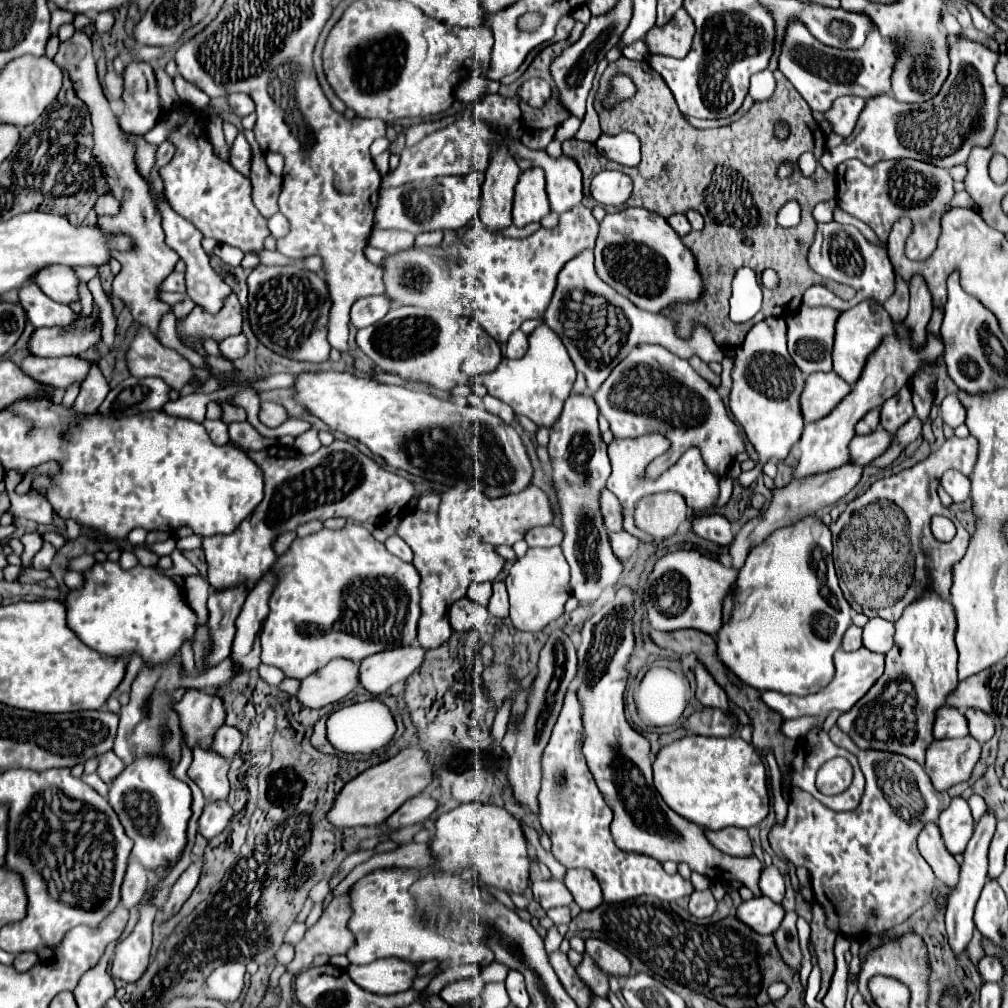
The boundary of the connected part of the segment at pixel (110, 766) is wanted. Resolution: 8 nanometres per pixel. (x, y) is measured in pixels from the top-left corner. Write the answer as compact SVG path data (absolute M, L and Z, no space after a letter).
M108 752L108 754L100 756L98 774L100 774L100 778L104 778L106 784L110 784L114 778L118 778L120 772L124 772L124 768L126 768L126 764L114 752Z

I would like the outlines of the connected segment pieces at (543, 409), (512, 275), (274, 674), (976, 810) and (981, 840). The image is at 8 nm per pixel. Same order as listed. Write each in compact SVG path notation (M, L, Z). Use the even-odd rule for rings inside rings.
M540 324L528 336L528 352L518 360L502 360L496 374L488 374L488 378L476 378L476 384L484 384L488 394L506 402L516 414L528 416L536 424L544 424L546 428L556 422L560 416L564 400L570 396L572 384L576 380L576 368L558 338L558 334L548 326Z
M580 204L568 214L562 214L560 224L552 230L540 228L522 240L482 230L482 234L466 246L412 246L386 256L382 264L384 294L396 306L424 306L448 310L456 316L472 316L496 342L506 342L524 320L544 318L544 310L550 306L556 288L558 272L582 250L594 248L596 236L598 222L592 218L590 208ZM504 258L508 258L508 266L504 266Z
M263 663L258 667L258 672L260 677L268 682L271 686L280 686L280 682L286 678L284 676L284 672L278 668L274 668L274 666L265 665Z
M972 794L972 796L968 798L968 804L970 804L970 810L972 810L972 816L976 816L976 822L978 822L978 818L980 818L980 816L984 814L984 810L986 810L984 798L978 796L978 794Z
M986 810L986 814L980 818L980 822L976 824L976 830L974 830L974 836L972 840L968 842L966 850L964 850L964 864L962 864L962 872L960 872L960 882L956 886L956 890L950 894L948 898L948 910L946 910L946 932L948 932L948 944L954 952L954 956L960 956L968 942L972 940L972 932L974 932L974 906L976 906L976 900L980 896L980 890L984 888L984 882L988 880L988 848L990 848L990 842L994 838L994 832L996 832L996 816L994 816L994 810Z

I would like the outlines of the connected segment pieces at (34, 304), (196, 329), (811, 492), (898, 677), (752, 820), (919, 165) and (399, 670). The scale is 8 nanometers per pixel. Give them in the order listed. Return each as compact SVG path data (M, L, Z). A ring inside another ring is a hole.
M34 282L24 284L18 290L18 302L26 310L28 320L32 322L34 328L40 328L40 326L70 326L78 318L70 310L70 306L50 300L46 294L42 294L38 284L34 284Z
M230 294L220 314L212 316L200 310L200 306L196 306L190 312L190 316L182 324L178 324L178 334L192 334L198 338L210 336L218 342L224 340L226 336L240 334L240 332L242 332L242 308L236 294Z
M842 466L840 470L832 470L828 474L818 474L812 478L804 478L804 480L792 480L788 486L784 488L774 488L773 480L763 473L764 484L773 492L772 502L768 504L768 508L764 508L756 518L748 520L738 532L736 538L730 546L730 558L732 558L732 568L740 570L744 566L744 560L748 556L748 552L758 546L760 542L764 542L768 538L768 534L772 534L776 528L794 524L796 520L816 514L816 510L822 510L824 506L836 504L838 500L842 500L862 478L862 466Z
M926 592L916 604L908 606L904 610L902 618L896 622L896 636L894 636L894 648L886 654L886 672L876 686L860 700L848 714L840 714L836 720L836 726L848 734L858 748L862 750L888 750L894 754L904 754L912 760L916 760L920 766L926 762L926 750L932 744L932 726L936 720L936 710L946 706L946 698L956 690L958 678L956 678L956 644L952 642L952 634L956 630L952 606L948 600L940 600L940 596Z
M684 736L664 746L652 766L654 786L664 802L676 814L708 830L728 826L752 828L758 826L770 812L766 766L758 750L740 736Z
M910 158L884 160L874 166L866 166L860 160L846 160L836 168L836 182L838 206L866 222L880 242L888 240L892 224L898 218L910 218L912 232L906 240L906 256L910 260L926 260L932 256L940 236L940 218L948 212L954 198L954 180L948 168Z
M420 644L400 646L372 654L360 664L360 684L372 694L384 694L392 684L402 682L424 662L426 650Z

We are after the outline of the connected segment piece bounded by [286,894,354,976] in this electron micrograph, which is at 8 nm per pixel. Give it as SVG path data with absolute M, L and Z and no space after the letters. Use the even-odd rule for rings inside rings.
M348 894L334 898L328 902L320 920L304 934L302 942L296 946L294 960L286 966L290 974L298 974L312 966L316 954L346 954L348 948L354 944L354 936L348 932L346 922L350 918Z

